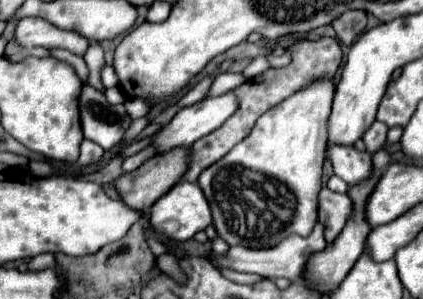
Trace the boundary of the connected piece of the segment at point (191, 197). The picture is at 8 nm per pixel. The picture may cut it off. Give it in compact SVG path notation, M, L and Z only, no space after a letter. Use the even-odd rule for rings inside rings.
M181 180L171 192L163 194L149 212L149 222L157 234L171 240L189 240L199 230L205 230L211 224L211 210L201 192L201 188L193 182ZM163 222L177 222L179 226L163 226Z

